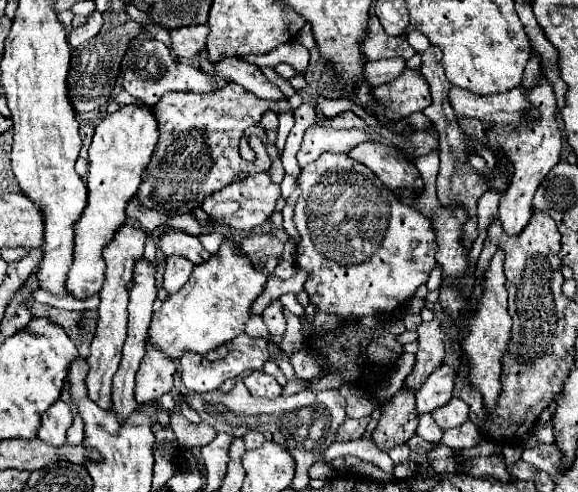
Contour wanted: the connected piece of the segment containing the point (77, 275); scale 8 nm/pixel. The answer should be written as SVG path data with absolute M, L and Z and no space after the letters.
M122 105L116 113L106 115L94 131L94 139L88 147L88 205L76 223L76 247L74 265L68 273L66 287L78 297L86 299L100 291L104 283L104 259L102 247L112 239L114 231L124 223L126 201L136 195L142 173L152 157L158 141L158 119L152 105Z

